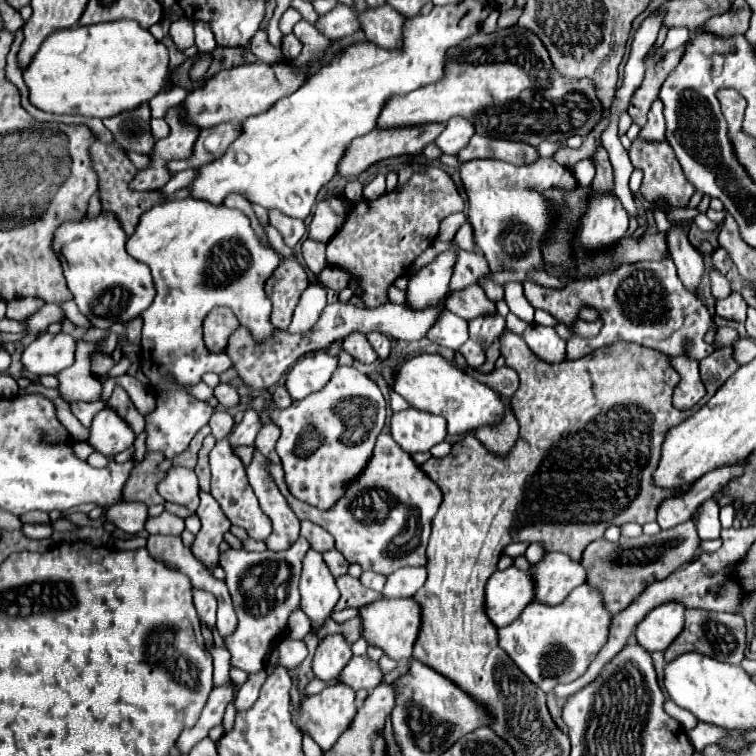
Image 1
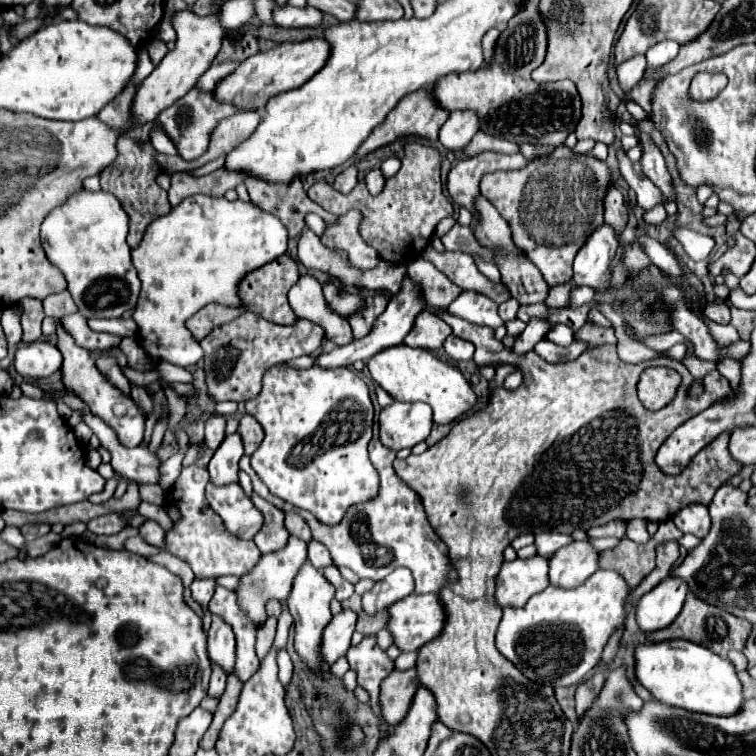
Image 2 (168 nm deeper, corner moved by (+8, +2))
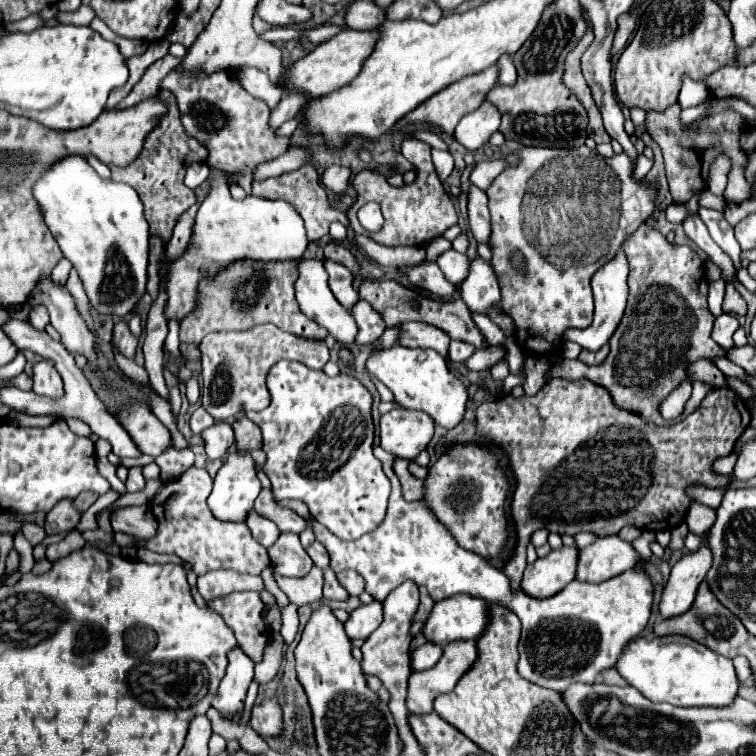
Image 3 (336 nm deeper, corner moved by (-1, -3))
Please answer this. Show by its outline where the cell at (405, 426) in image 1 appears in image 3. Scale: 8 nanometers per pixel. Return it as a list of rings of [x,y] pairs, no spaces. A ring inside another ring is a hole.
[[[393,408],[381,416],[379,444],[383,450],[413,460],[433,438],[433,420],[419,410]]]

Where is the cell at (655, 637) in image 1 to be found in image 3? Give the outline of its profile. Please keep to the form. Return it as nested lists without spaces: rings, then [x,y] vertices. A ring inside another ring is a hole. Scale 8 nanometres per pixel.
[[[705,538],[699,550],[681,556],[681,560],[671,568],[669,582],[663,590],[663,598],[659,604],[659,612],[663,618],[679,616],[691,608],[697,588],[707,576],[711,564],[713,564],[713,554]]]

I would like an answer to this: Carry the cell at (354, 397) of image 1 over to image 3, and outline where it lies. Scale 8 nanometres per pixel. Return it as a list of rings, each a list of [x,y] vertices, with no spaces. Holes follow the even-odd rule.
[[[281,360],[271,368],[267,388],[271,392],[271,404],[261,412],[249,412],[247,418],[263,432],[263,452],[267,456],[263,472],[271,480],[275,498],[305,502],[315,520],[341,540],[357,540],[359,536],[375,530],[383,522],[391,484],[381,470],[379,460],[373,456],[373,398],[367,388],[351,374],[329,378],[325,372],[311,370],[305,364],[291,360]]]

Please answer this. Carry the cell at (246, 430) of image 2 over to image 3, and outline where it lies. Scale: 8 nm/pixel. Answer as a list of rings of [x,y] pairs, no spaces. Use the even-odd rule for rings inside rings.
[[[249,418],[235,420],[233,430],[235,430],[237,450],[255,450],[261,446],[261,432]]]

